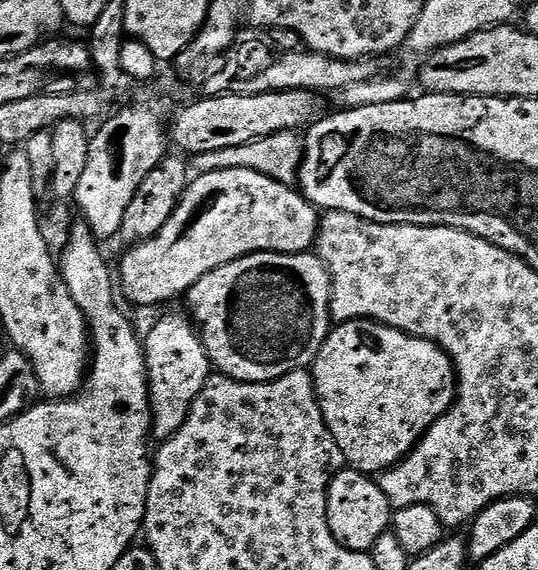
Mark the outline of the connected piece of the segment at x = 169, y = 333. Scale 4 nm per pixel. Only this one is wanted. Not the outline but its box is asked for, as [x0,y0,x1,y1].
[143,314,211,440]

